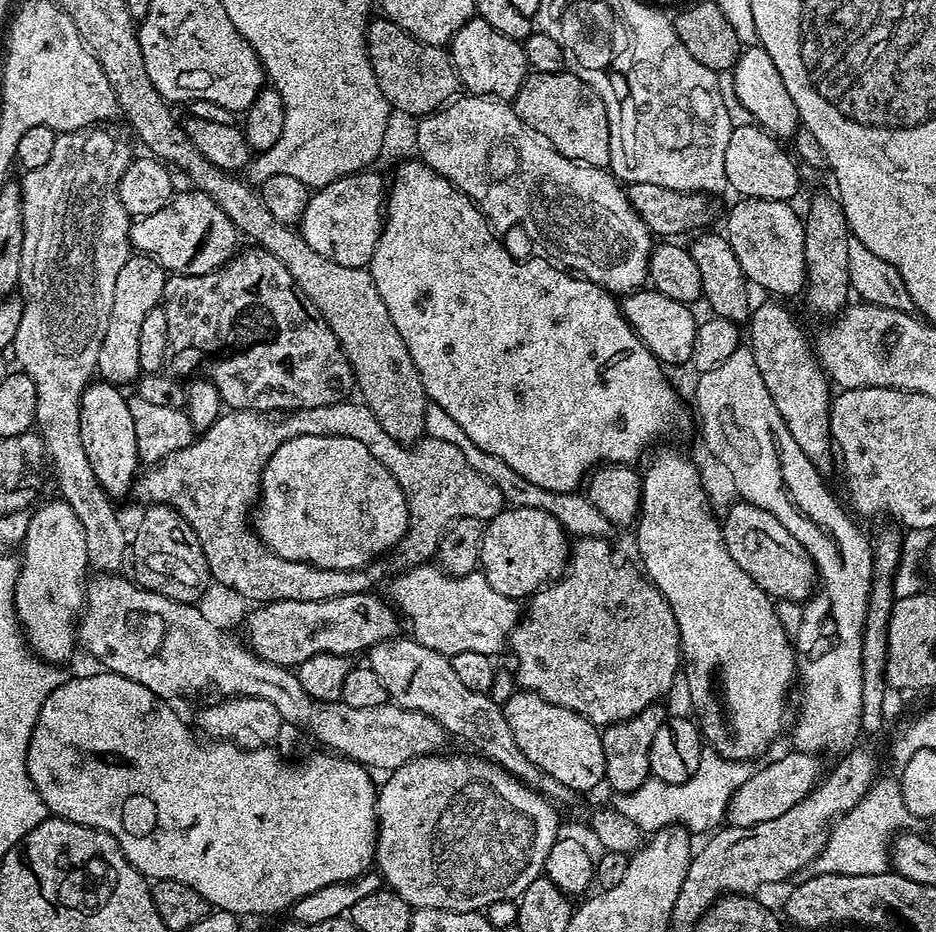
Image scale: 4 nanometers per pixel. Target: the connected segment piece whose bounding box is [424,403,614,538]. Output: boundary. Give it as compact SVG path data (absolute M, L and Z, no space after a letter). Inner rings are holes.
M429 403L424 415L424 430L427 435L438 438L442 442L450 442L450 446L458 446L458 450L462 450L462 454L466 454L466 462L470 462L470 466L474 466L474 470L478 470L478 474L485 476L491 484L499 486L509 505L546 510L551 516L559 518L565 529L578 538L585 536L608 538L611 537L611 532L614 532L614 525L608 521L606 514L601 514L598 506L594 506L588 501L587 495L581 494L579 491L551 492L542 486L534 486L534 482L526 482L526 478L522 478L522 474L517 474L515 470L510 470L510 466L506 466L506 462L502 462L502 458L494 458L494 454L486 454L481 448L474 446L474 442L470 442L470 438L466 438L466 430L462 430L462 426L458 426L458 422L454 422L454 418L450 418L450 414L446 414L446 410L442 410L442 406Z

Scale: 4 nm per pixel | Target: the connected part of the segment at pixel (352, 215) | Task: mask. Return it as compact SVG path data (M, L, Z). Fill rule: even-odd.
M376 170L355 172L352 176L341 176L339 180L330 182L322 189L313 191L308 198L308 206L304 217L298 225L304 241L310 250L318 250L322 258L330 258L330 262L338 262L338 266L354 266L363 268L371 265L376 244L380 241L382 231L382 192L380 196L380 176Z

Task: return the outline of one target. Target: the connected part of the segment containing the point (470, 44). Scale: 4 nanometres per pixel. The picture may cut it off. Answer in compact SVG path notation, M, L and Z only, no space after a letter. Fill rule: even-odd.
M479 18L468 20L452 36L450 55L452 65L460 75L461 85L474 96L491 96L493 100L505 102L515 101L524 80L530 75L523 43L514 38L506 38L506 34L494 30L490 22Z

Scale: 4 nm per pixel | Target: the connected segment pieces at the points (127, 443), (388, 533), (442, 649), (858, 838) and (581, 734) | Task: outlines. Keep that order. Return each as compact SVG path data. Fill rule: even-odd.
M92 382L80 399L80 437L86 446L86 458L90 458L90 470L98 478L102 490L109 498L124 496L133 491L138 479L136 467L142 461L138 454L138 438L134 438L134 418L126 396L115 384Z
M295 436L282 442L282 446L278 446L278 450L274 450L274 454L266 462L260 483L258 507L254 512L254 531L268 548L287 560L313 564L319 568L332 568L335 572L364 570L369 564L379 561L383 552L391 553L396 543L408 532L408 503L402 486L398 486L394 474L390 474L390 470L386 470L386 466L382 466L382 462L374 458L374 454L370 454L370 450L361 440L349 436Z
M425 562L419 568L401 571L392 580L393 597L391 596L391 599L401 609L404 607L408 611L408 620L412 623L411 638L421 643L422 646L429 647L430 650L438 651L449 658L463 652L495 657L496 652L502 651L503 648L505 651L512 632L522 620L521 605L511 600L506 594L498 594L498 590L494 590L494 586L490 586L490 582L484 577L483 571L475 570L465 576L452 576L442 567L431 568L432 566L431 563Z
M876 778L868 792L853 809L841 816L827 829L826 839L814 861L819 875L838 874L842 876L861 876L889 871L890 845L894 837L914 818L902 802L900 785L895 779Z
M516 690L503 705L503 710L518 749L546 774L558 778L576 794L605 783L606 758L602 750L601 729L582 714L555 704L539 692L527 690Z

